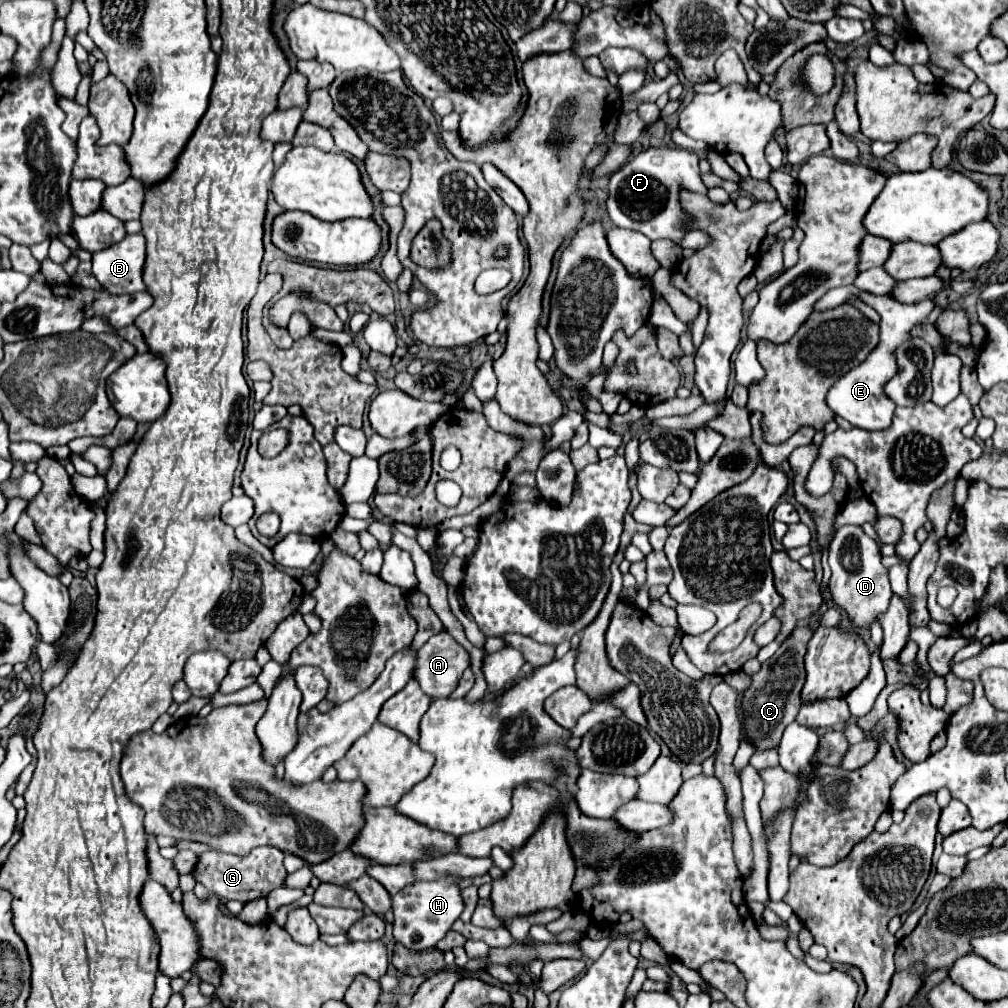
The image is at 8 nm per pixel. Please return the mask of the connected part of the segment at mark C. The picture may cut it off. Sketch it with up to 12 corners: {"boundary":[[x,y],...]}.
{"boundary":[[810,627],[794,635],[742,695],[742,735],[778,747],[802,705]]}

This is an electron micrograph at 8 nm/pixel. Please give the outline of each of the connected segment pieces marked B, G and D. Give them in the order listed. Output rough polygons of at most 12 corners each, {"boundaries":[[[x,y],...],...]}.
{"boundaries":[[[142,233],[94,253],[110,295],[144,291]],[[208,851],[192,875],[210,893],[240,903],[284,885],[284,853],[244,857]],[[846,525],[830,543],[828,591],[856,629],[894,595],[878,545]]]}

